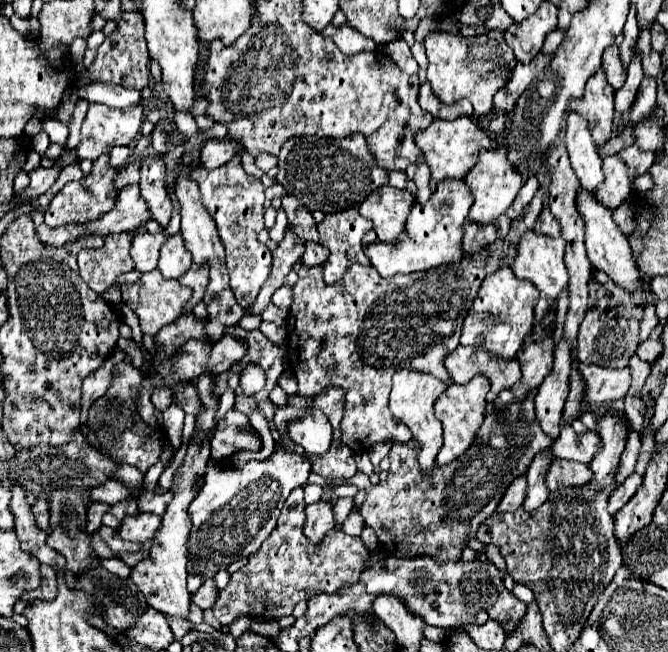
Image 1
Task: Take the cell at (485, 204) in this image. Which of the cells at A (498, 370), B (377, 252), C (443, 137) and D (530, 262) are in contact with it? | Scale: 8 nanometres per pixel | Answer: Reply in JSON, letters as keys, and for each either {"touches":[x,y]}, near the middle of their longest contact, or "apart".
{"A":"apart","B":{"touches":[472,197]},"C":{"touches":[478,156]},"D":"apart"}

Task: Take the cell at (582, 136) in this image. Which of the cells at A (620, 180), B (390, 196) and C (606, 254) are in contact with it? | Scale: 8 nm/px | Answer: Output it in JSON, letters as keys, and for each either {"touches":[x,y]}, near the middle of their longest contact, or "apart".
{"A":{"touches":[604,175]},"B":"apart","C":{"touches":[586,188]}}

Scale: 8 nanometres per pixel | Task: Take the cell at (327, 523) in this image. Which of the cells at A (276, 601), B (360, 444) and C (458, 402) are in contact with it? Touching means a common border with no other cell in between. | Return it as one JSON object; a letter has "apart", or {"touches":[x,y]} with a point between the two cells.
{"A":{"touches":[304,533]},"B":"apart","C":"apart"}

